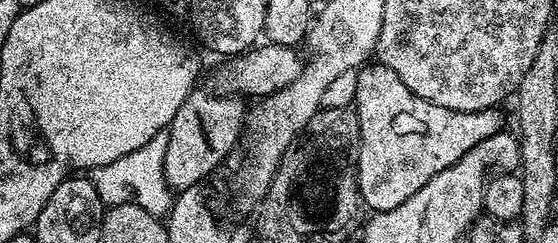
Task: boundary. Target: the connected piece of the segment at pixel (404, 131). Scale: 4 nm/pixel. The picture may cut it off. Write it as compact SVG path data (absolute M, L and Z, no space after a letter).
M379 61L369 62L367 65L359 68L355 72L356 77L356 102L354 110L358 121L360 122L360 198L365 208L369 207L369 212L389 211L390 209L398 209L398 205L402 205L402 201L406 201L406 197L414 197L414 193L418 193L418 189L422 189L422 185L426 185L426 181L430 181L430 177L434 177L438 173L442 173L442 169L446 169L450 165L454 165L454 161L458 161L470 149L474 149L482 141L486 141L490 136L495 135L501 130L500 111L493 109L490 111L475 111L474 113L462 113L454 109L446 109L442 105L434 105L430 101L426 101L422 97L418 97L414 93L410 93L410 89L406 89L406 85L402 85L402 81L398 77L398 73L394 73L394 69L390 69L386 64Z

